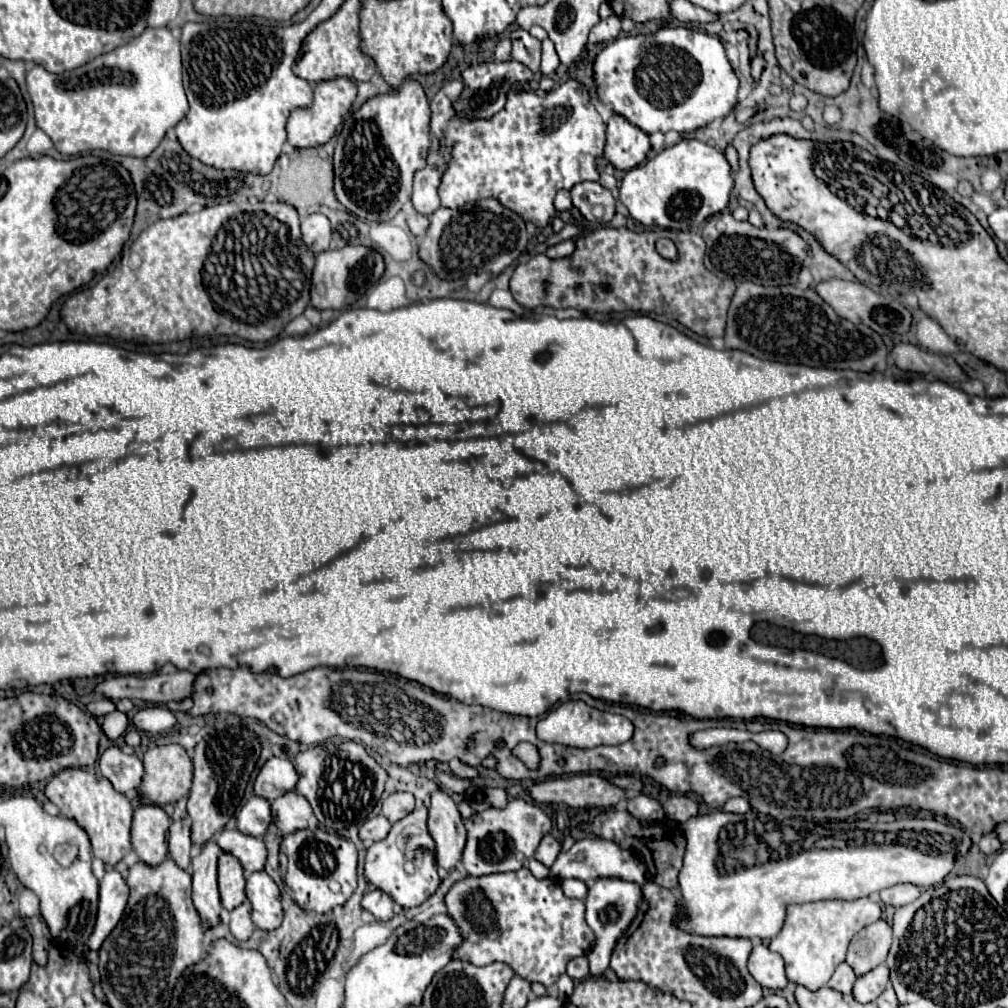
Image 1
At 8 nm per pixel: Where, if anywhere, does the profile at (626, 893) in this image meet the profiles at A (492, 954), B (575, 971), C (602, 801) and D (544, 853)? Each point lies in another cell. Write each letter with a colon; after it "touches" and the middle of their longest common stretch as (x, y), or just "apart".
A: touches (589, 927)
B: touches (588, 965)
C: apart
D: apart

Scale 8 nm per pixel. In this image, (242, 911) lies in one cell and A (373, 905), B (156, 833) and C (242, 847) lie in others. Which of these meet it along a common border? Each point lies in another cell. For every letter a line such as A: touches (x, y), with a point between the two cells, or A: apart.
A: apart
B: apart
C: apart

